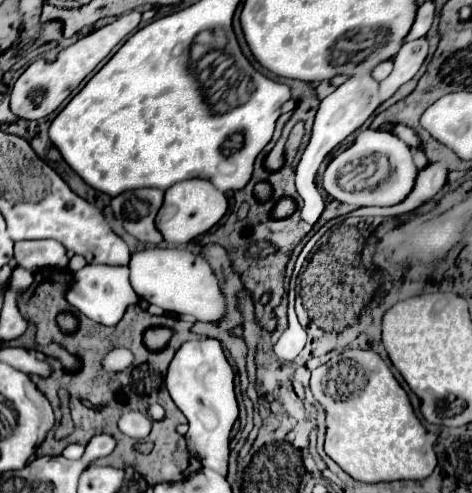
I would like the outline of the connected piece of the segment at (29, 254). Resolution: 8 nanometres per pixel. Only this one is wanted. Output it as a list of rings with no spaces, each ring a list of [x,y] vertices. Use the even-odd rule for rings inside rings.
[[[41,239],[15,243],[15,263],[29,271],[35,271],[41,267],[67,267],[69,259],[61,243]]]

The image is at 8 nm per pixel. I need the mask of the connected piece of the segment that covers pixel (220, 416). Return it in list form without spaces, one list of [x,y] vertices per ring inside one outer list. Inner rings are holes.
[[[197,339],[183,343],[181,349],[175,353],[165,377],[171,399],[189,419],[189,431],[185,435],[189,451],[193,451],[201,459],[203,467],[209,467],[221,475],[227,475],[231,443],[229,433],[239,417],[233,379],[233,367],[229,365],[225,351],[217,339]]]

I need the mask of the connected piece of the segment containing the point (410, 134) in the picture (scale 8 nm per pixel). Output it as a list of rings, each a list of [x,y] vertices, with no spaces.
[[[395,129],[393,135],[397,139],[403,139],[411,149],[419,149],[421,147],[421,137],[413,129]]]

